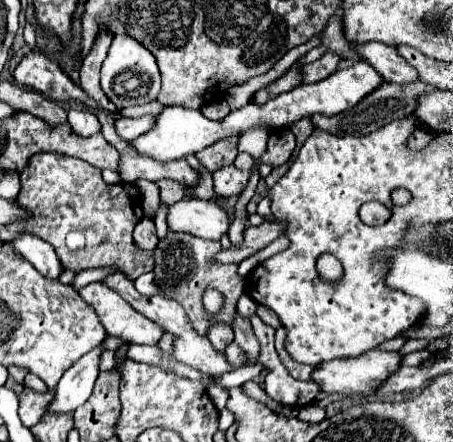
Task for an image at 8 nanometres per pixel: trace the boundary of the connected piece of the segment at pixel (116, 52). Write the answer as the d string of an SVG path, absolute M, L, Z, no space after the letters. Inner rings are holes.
M118 34L102 64L102 90L114 104L118 104L118 108L154 100L160 92L160 70L158 70L154 54L136 38L128 34ZM126 70L140 74L144 80L148 80L146 94L140 94L138 98L120 98L114 94L112 90L114 78Z

